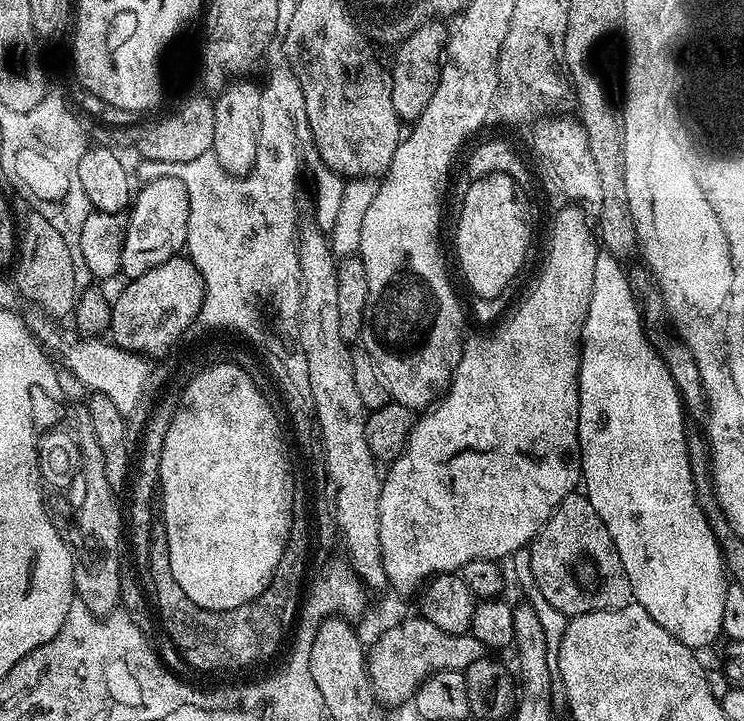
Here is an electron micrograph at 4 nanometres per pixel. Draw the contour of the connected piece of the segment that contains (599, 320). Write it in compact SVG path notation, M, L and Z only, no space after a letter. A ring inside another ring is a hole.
M601 251L599 258L594 262L594 290L591 294L591 308L584 328L584 339L580 345L580 409L578 410L578 434L580 435L580 471L582 473L582 488L588 497L590 506L602 518L614 546L618 550L618 558L622 558L622 566L630 578L630 586L635 603L641 604L678 642L687 648L701 650L707 644L712 644L716 639L721 639L724 627L722 626L722 602L728 589L724 559L720 553L718 542L707 525L706 518L698 508L698 498L695 496L694 478L691 477L690 462L687 458L686 444L686 410L682 405L681 394L671 377L670 370L657 355L656 349L649 340L649 334L641 319L641 305L636 299L636 293L631 288L625 265L618 261L607 251Z

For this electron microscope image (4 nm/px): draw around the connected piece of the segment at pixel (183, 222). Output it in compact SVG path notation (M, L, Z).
M158 177L147 181L144 189L135 193L127 213L128 228L122 246L123 275L131 278L154 270L162 262L181 255L187 242L187 222L190 219L190 198L186 186L177 177Z

